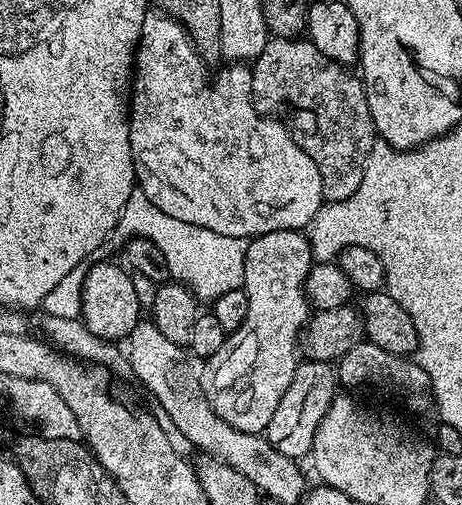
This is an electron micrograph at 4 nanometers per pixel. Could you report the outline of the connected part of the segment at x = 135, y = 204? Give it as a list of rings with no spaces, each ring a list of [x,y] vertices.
[[[140,187],[134,188],[133,194],[127,199],[117,220],[115,233],[121,236],[122,242],[132,237],[142,237],[159,247],[159,251],[163,251],[163,259],[167,259],[170,278],[186,285],[198,302],[211,303],[219,295],[227,295],[227,291],[242,288],[247,255],[246,238],[219,235],[215,231],[171,219],[171,215],[163,215],[163,211],[159,211],[159,207],[155,207],[155,203],[143,195]]]

